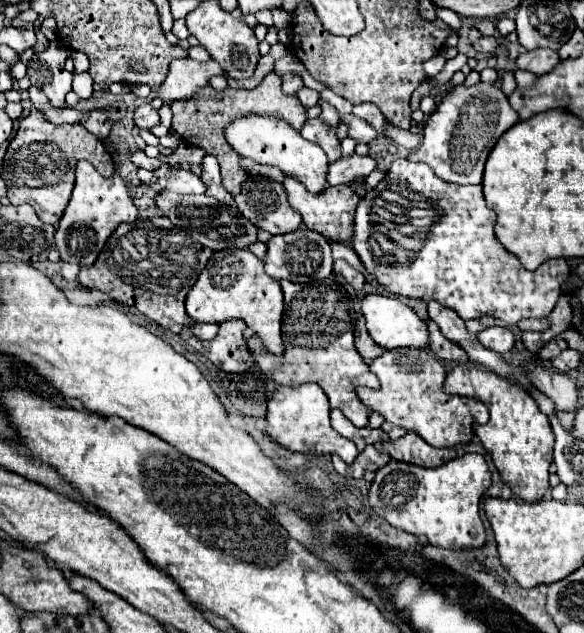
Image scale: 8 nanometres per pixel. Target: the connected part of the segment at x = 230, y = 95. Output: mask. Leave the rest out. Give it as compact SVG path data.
M272 71L268 73L262 83L252 89L232 89L228 87L226 91L214 91L212 87L202 89L198 95L194 95L192 99L186 101L174 101L170 103L174 119L172 119L172 129L190 145L204 149L204 153L218 157L220 169L222 169L222 183L226 187L228 193L238 195L242 189L242 183L250 177L250 173L240 165L240 155L230 147L230 143L224 137L224 129L226 125L230 125L232 121L240 119L240 117L248 117L248 115L262 115L262 117L278 117L284 119L286 123L294 125L296 131L302 129L304 121L306 121L306 109L300 105L298 97L290 97L282 93L282 81L280 77Z

